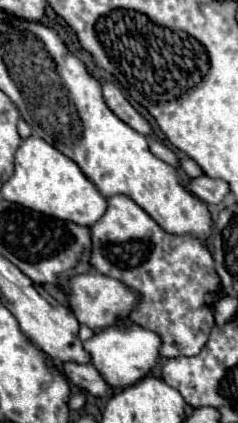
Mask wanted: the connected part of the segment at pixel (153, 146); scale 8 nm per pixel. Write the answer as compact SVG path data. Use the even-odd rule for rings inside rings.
M149 140L149 150L157 156L157 158L161 158L163 162L167 162L167 164L171 164L171 166L179 166L179 160L177 160L177 156L167 148L167 146L163 146L161 142L155 142L155 140Z

